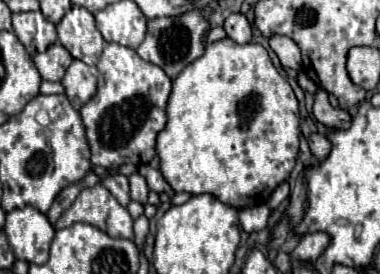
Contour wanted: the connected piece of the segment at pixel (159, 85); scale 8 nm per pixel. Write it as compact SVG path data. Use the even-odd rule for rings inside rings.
M106 43L96 69L98 93L80 109L86 139L92 151L90 161L102 167L150 163L156 155L156 135L166 125L166 103L172 79L158 65L140 59L134 49L118 43Z

